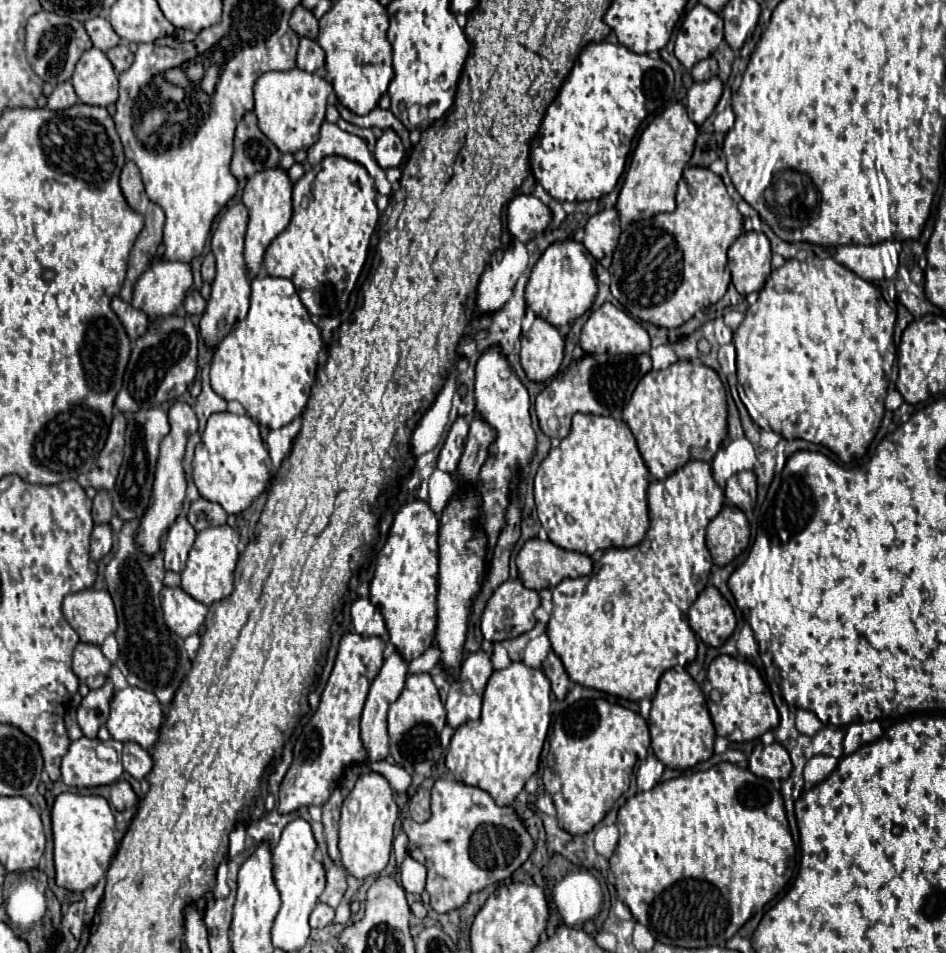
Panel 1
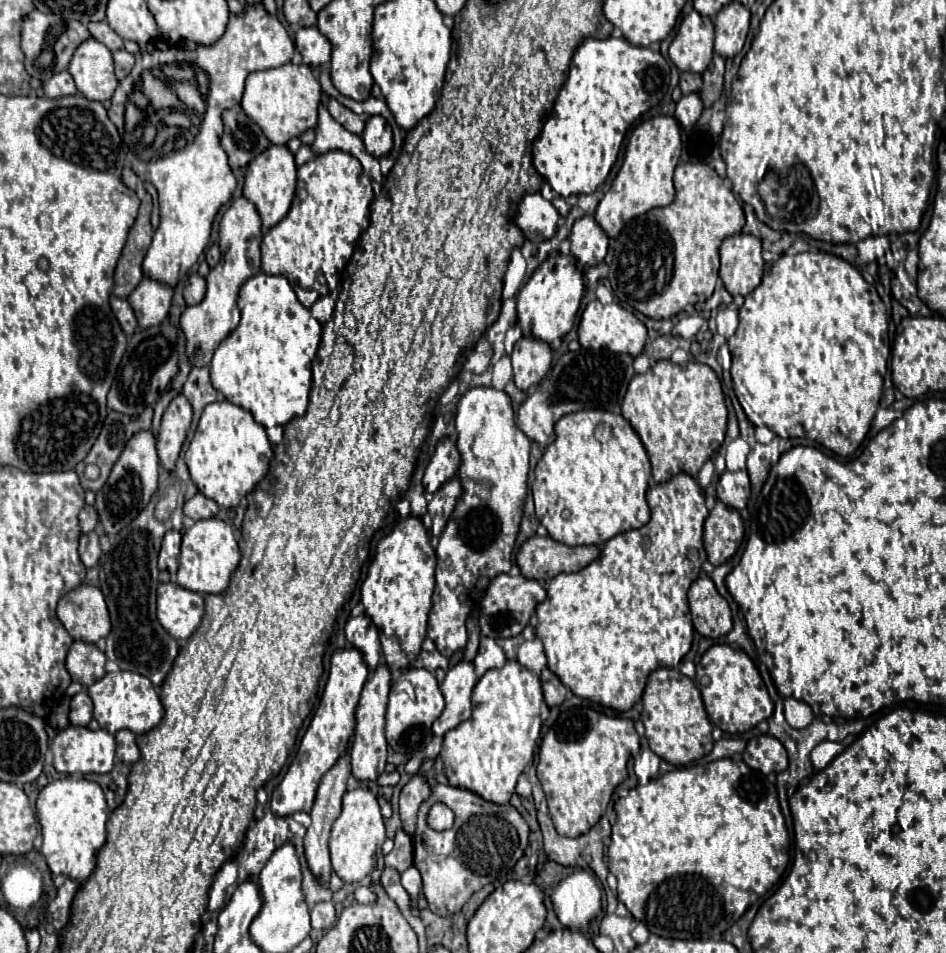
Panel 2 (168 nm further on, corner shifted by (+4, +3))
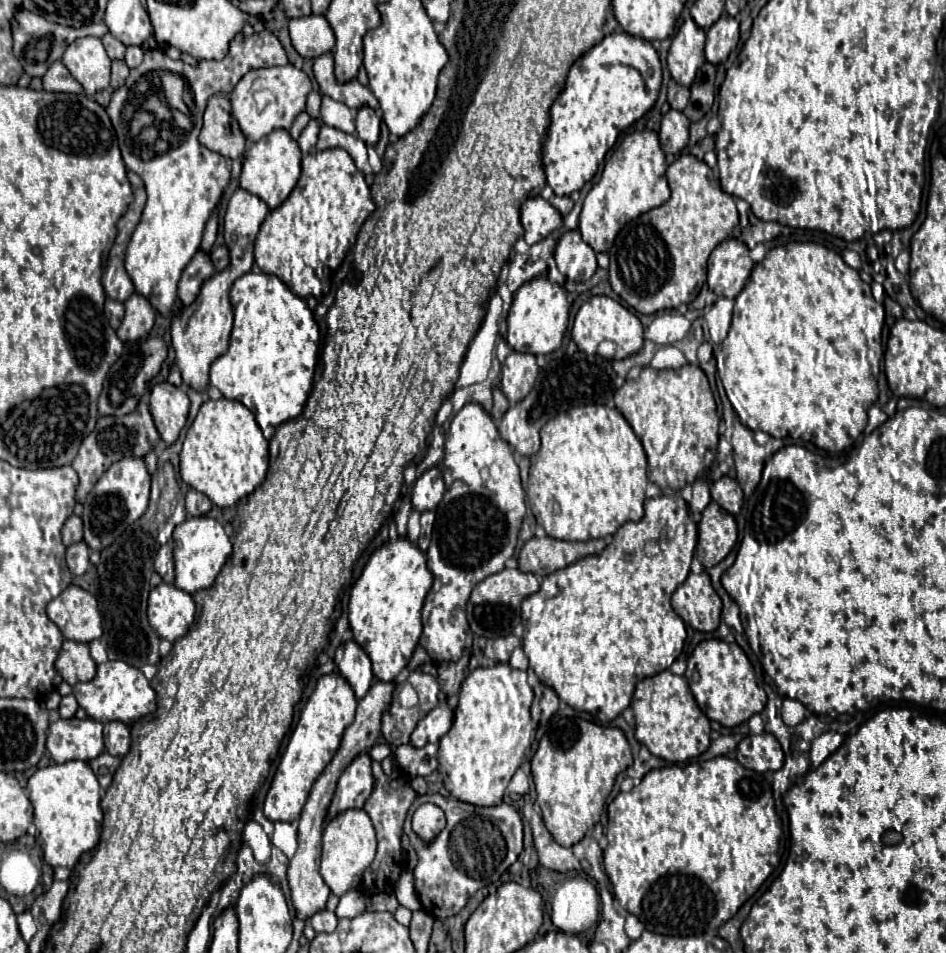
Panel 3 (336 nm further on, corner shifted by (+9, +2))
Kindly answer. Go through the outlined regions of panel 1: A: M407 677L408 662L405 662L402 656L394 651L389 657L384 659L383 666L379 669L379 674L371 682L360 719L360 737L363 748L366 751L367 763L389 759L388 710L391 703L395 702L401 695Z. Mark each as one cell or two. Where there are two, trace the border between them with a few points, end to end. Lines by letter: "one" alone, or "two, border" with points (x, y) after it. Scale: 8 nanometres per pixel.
A: one

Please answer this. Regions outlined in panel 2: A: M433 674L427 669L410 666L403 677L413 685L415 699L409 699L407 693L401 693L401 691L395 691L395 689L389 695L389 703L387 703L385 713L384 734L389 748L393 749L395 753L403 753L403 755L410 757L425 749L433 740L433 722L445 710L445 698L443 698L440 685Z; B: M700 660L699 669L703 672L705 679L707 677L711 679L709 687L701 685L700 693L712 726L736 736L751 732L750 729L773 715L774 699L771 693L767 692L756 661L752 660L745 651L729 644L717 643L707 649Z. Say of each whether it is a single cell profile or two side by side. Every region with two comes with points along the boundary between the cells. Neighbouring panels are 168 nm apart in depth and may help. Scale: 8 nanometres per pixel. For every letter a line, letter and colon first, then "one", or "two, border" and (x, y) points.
A: one
B: one

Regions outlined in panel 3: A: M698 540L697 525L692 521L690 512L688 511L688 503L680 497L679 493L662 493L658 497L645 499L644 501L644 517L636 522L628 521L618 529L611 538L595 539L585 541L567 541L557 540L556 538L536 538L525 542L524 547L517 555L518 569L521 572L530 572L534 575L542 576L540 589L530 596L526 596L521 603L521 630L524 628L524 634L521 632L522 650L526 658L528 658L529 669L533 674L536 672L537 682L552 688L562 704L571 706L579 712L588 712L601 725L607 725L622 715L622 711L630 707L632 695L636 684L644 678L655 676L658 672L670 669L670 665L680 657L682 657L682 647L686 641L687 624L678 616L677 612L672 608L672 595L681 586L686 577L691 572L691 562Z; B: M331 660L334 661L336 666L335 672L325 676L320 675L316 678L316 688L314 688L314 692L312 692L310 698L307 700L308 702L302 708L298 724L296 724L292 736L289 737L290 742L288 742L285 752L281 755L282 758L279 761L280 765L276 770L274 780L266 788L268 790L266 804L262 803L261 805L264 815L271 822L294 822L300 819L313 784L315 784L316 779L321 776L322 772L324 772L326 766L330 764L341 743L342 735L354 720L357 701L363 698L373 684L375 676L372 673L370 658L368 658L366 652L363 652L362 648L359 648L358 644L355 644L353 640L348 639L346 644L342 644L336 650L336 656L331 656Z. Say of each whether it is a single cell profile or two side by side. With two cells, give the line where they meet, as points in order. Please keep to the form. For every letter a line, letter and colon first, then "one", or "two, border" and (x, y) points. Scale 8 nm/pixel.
A: two, border (608, 539), (606, 545), (597, 553), (580, 557), (572, 563), (542, 576)
B: two, border (335, 672), (349, 685), (357, 700)

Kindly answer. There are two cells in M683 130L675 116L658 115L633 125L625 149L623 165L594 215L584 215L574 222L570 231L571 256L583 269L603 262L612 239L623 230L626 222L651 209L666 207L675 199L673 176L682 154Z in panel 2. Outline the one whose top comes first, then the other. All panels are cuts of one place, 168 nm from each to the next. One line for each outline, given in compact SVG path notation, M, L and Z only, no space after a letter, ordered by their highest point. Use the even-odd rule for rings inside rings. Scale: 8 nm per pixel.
M658 115L633 125L623 165L594 212L597 223L614 239L626 222L651 209L666 207L675 199L673 176L682 154L683 130L675 116Z
M584 215L574 222L570 231L571 256L583 269L603 262L612 243L594 215Z

